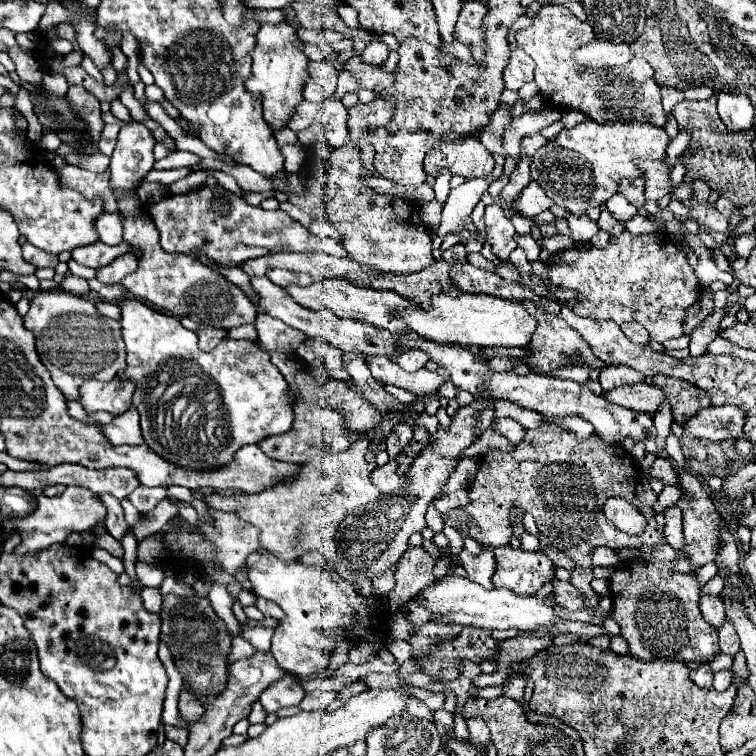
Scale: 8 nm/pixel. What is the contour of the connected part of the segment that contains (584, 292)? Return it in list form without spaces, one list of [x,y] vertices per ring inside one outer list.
[[[624,230],[622,236],[610,238],[608,248],[578,244],[552,254],[548,260],[534,260],[532,268],[544,284],[566,286],[576,292],[576,306],[572,310],[578,316],[596,322],[612,320],[616,324],[636,320],[660,344],[684,334],[682,320],[686,308],[700,296],[700,284],[684,250],[676,246],[674,236],[664,232],[632,236]]]

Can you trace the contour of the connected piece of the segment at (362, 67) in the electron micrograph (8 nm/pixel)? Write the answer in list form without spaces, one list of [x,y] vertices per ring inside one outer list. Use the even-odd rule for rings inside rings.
[[[354,56],[348,62],[344,62],[344,70],[350,72],[356,78],[356,82],[362,88],[368,88],[368,90],[372,90],[376,86],[390,88],[390,84],[394,84],[394,74],[392,72],[386,72],[380,66],[374,68],[370,64],[364,64],[360,56]]]

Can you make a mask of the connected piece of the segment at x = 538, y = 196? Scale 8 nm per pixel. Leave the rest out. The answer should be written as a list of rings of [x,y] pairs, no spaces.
[[[530,182],[514,200],[514,212],[520,216],[536,216],[544,210],[550,210],[550,206],[552,206],[552,200],[536,182]]]

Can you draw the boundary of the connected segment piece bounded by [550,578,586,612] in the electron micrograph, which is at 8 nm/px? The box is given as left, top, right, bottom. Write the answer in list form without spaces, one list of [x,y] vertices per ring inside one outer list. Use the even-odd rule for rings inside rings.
[[[552,578],[550,582],[554,586],[554,600],[560,606],[564,606],[566,610],[572,610],[572,612],[586,608],[582,592],[578,592],[570,582],[562,582],[562,580],[556,580],[556,578]]]

